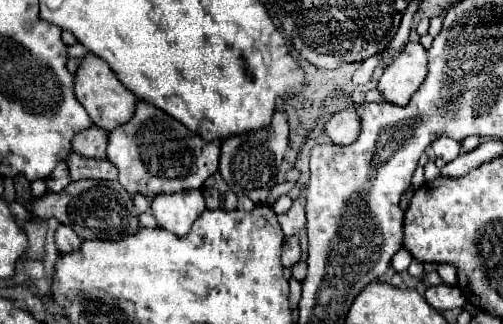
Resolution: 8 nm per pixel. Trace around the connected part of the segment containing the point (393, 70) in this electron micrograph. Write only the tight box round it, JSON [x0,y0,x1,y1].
[377,42,427,104]

